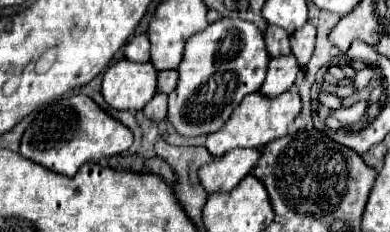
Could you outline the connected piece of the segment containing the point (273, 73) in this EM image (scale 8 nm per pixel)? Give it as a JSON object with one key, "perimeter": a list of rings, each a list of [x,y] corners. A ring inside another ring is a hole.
{"perimeter":[[[292,54],[282,56],[282,58],[270,58],[268,74],[260,92],[270,98],[286,92],[294,84],[298,72],[300,72],[300,66],[296,58],[292,58]]]}

